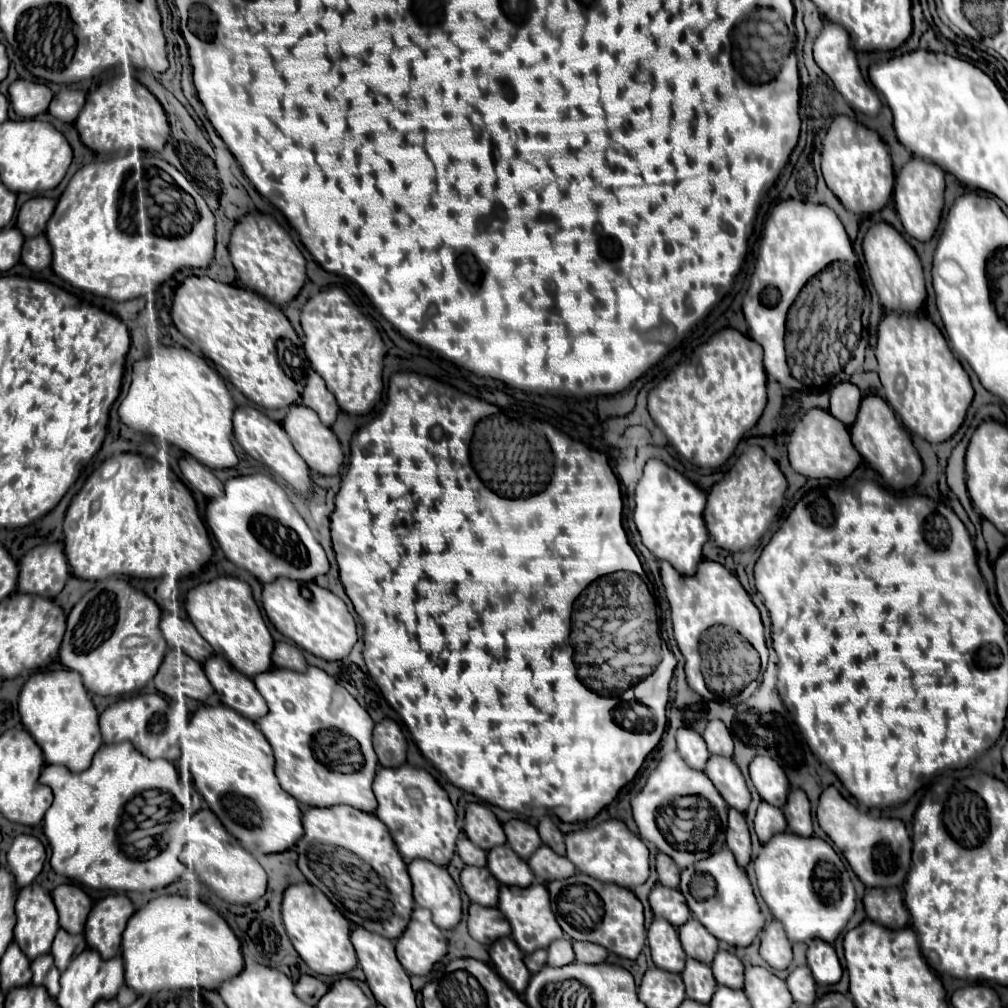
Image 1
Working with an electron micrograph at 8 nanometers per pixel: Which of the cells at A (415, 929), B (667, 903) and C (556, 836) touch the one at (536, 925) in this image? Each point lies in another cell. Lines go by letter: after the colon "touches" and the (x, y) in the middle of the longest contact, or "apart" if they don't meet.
A: apart
B: apart
C: apart

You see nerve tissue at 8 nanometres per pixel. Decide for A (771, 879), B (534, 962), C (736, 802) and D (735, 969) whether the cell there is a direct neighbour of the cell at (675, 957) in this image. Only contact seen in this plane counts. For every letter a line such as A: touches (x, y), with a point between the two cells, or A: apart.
A: apart
B: apart
C: apart
D: apart

